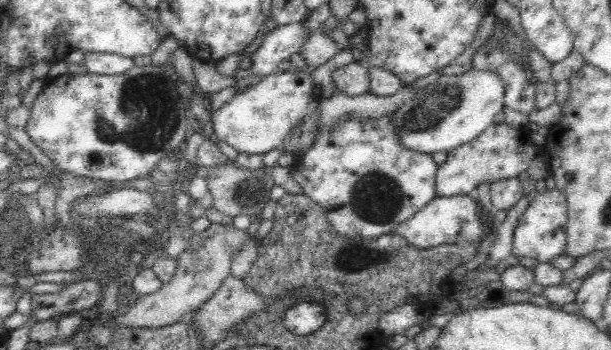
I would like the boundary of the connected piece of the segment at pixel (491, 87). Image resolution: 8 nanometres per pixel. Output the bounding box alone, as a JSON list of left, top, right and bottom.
[394,68,504,154]

